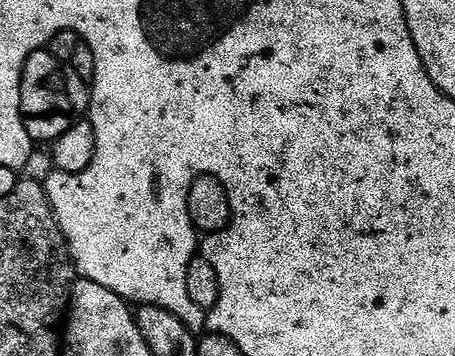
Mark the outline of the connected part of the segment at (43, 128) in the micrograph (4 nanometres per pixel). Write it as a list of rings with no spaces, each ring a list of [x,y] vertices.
[[[48,50],[32,52],[27,58],[21,78],[21,114],[34,142],[58,140],[88,113],[91,88],[75,69],[56,60]]]

